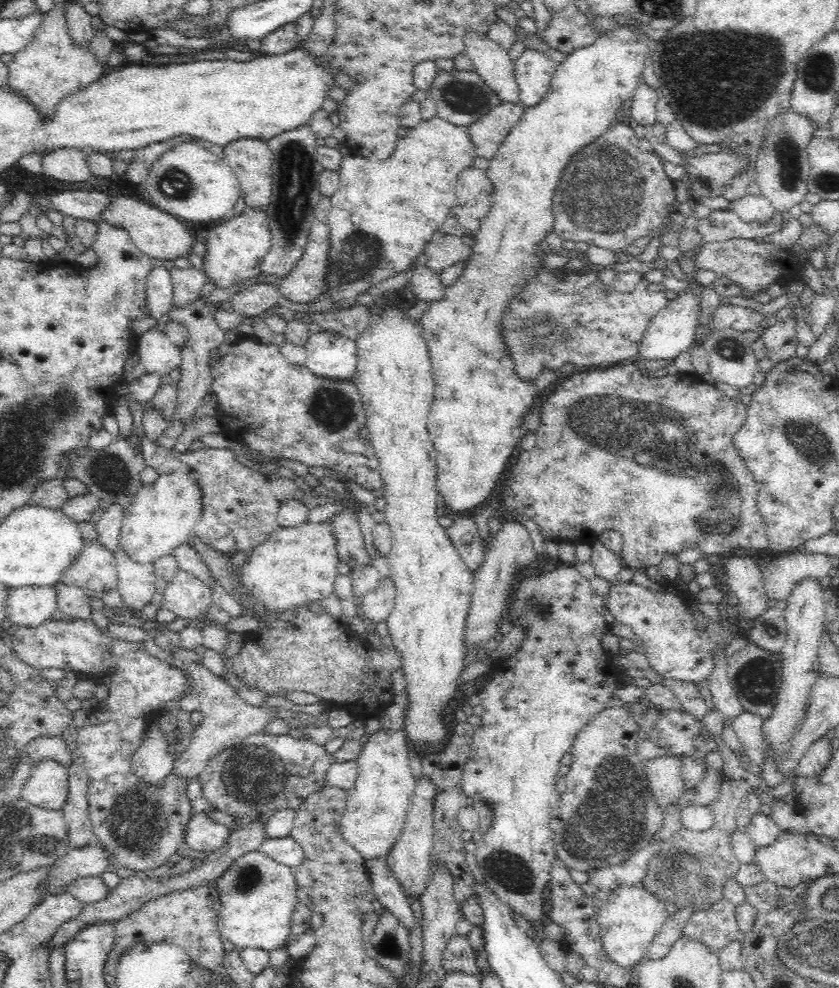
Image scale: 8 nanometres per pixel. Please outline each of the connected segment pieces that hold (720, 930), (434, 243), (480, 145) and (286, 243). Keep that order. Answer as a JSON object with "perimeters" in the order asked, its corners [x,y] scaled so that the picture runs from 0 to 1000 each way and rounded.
{"perimeters":[[[[861,909],[843,921],[830,922],[814,939],[818,950],[837,954],[849,965],[856,965],[881,944],[877,934],[877,919]]],[[[520,234],[515,243],[508,247],[505,257],[510,270],[524,276],[534,269],[555,263],[561,258],[561,253],[549,240]]],[[[598,102],[582,115],[555,128],[566,150],[566,158],[585,163],[625,112],[619,104]]],[[[362,127],[318,142],[325,158],[323,204],[317,213],[323,233],[323,251],[312,261],[311,276],[340,280],[362,255],[373,228],[373,215],[383,200],[379,182],[386,170],[378,161],[377,141],[369,127]]]]}

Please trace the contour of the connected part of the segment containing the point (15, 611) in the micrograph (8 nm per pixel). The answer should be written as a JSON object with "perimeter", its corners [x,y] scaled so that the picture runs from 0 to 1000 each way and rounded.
{"perimeter":[[[63,593],[26,594],[10,596],[7,604],[7,624],[19,634],[38,636],[48,634],[60,627],[60,622],[68,617],[68,599]]]}

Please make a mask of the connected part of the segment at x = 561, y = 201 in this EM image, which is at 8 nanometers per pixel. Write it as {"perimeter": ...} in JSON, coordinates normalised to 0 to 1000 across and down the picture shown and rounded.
{"perimeter":[[[735,121],[718,138],[710,140],[710,143],[682,158],[662,191],[658,238],[666,239],[670,244],[698,245],[701,249],[715,249],[738,258],[747,249],[754,247],[756,243],[779,238],[779,233],[795,219],[806,214],[805,183],[791,175],[787,157],[782,153],[763,153],[759,146],[760,140],[756,136],[756,131],[746,123]]]}

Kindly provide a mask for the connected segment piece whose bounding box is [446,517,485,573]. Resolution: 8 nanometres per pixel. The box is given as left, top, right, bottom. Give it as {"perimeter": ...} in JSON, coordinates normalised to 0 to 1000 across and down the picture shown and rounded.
{"perimeter":[[[548,523],[532,535],[539,552],[564,580],[570,577],[578,564],[576,546],[567,532],[563,524]]]}

